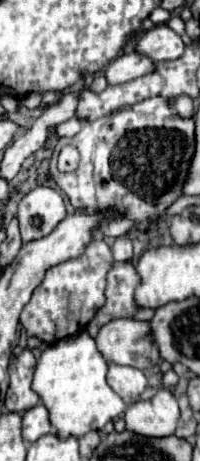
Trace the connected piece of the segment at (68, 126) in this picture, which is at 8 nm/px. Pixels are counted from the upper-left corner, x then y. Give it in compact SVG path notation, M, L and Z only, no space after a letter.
M71 118L71 120L61 122L61 124L55 128L55 134L57 134L57 138L75 136L75 134L77 134L81 128L83 128L83 122L81 122L81 120L77 120L77 118Z

